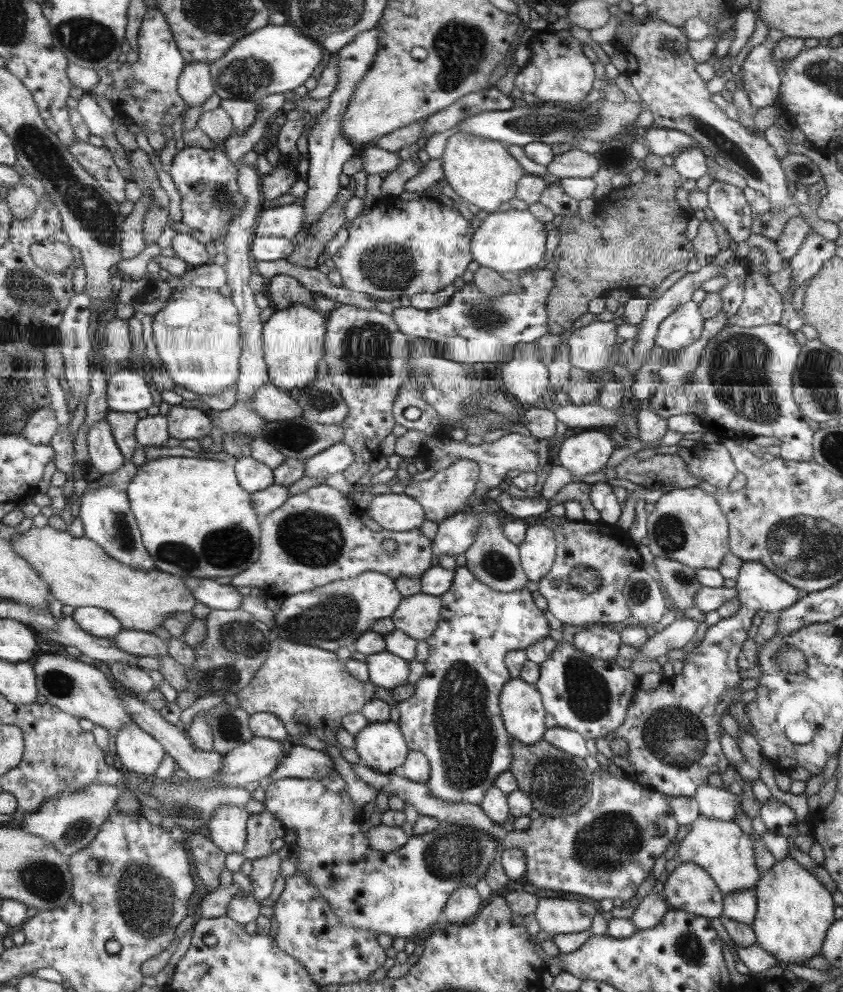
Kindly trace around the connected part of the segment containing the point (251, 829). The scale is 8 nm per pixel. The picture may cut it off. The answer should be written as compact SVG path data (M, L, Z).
M269 811L251 813L246 821L246 846L242 852L245 860L269 856L272 853L271 840L289 838L288 832Z

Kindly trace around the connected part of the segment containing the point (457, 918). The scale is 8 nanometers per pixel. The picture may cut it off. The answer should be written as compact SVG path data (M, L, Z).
M474 886L459 887L458 890L451 892L450 898L446 900L443 914L446 920L453 924L470 922L477 914L481 900Z

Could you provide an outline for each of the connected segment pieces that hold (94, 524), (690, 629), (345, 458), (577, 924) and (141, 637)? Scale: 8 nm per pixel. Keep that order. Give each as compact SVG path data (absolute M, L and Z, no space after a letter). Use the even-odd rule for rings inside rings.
M101 485L85 492L81 499L79 517L85 530L83 536L94 540L101 548L105 548L106 553L113 556L115 560L122 561L131 568L142 570L156 568L154 559L143 546L130 496L125 489Z
M675 617L675 620L665 626L661 632L648 638L641 650L649 660L655 660L657 657L667 654L667 650L684 647L693 638L693 635L701 632L701 629L702 625L695 620Z
M337 442L325 450L304 459L303 474L309 478L324 480L332 474L343 472L352 461L348 446Z
M541 898L535 909L533 916L547 939L552 939L556 934L587 931L595 914L589 904L559 898Z
M123 629L119 636L113 637L113 641L119 645L119 649L135 657L159 658L159 654L167 654L165 642L152 633Z

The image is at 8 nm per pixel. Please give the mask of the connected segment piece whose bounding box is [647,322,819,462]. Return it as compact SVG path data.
M726 325L704 345L690 377L677 386L659 384L647 408L661 418L694 414L703 428L717 438L744 439L756 436L779 440L783 460L812 461L812 437L818 422L803 416L793 399L793 372L801 346L782 325L743 328Z

